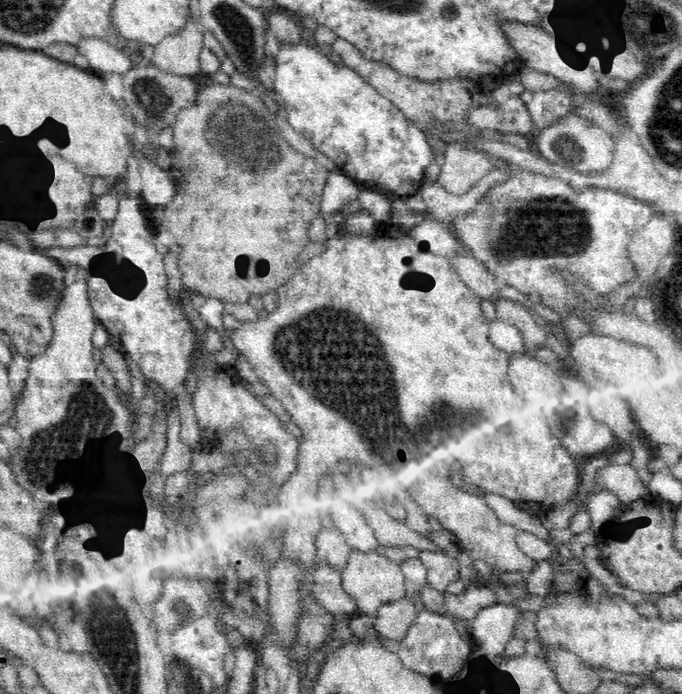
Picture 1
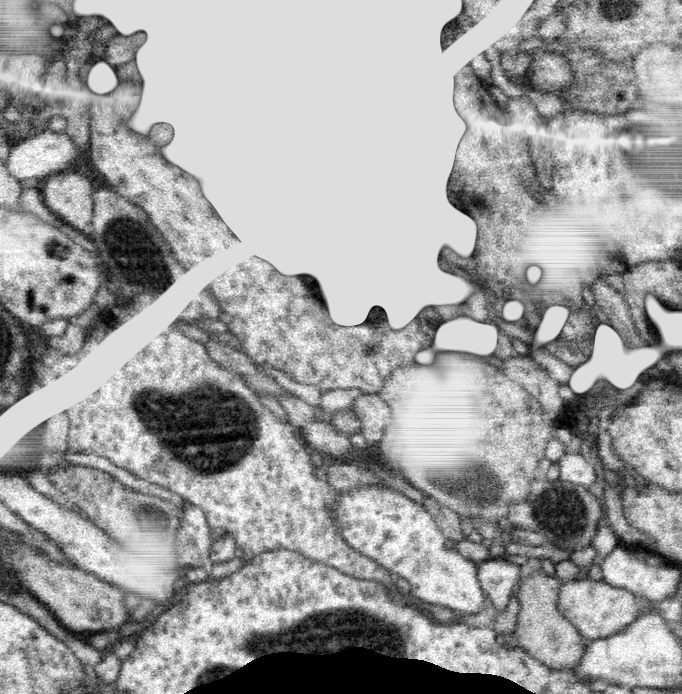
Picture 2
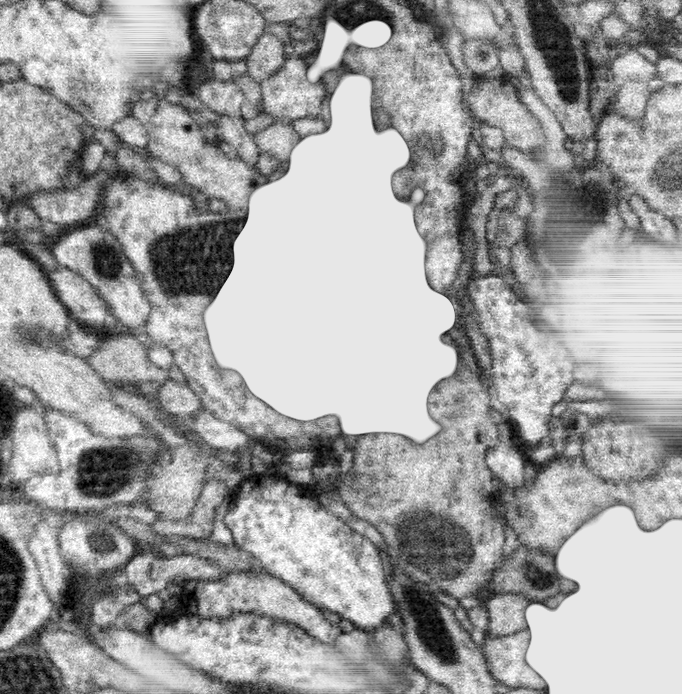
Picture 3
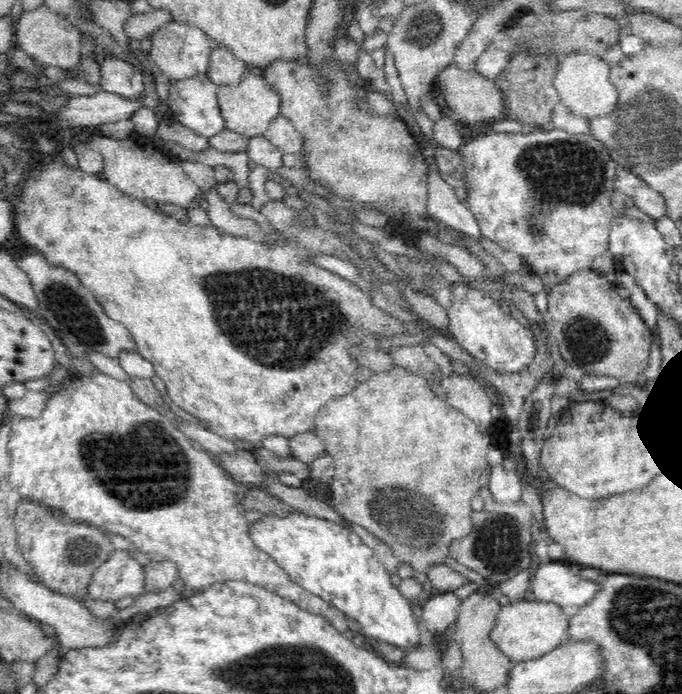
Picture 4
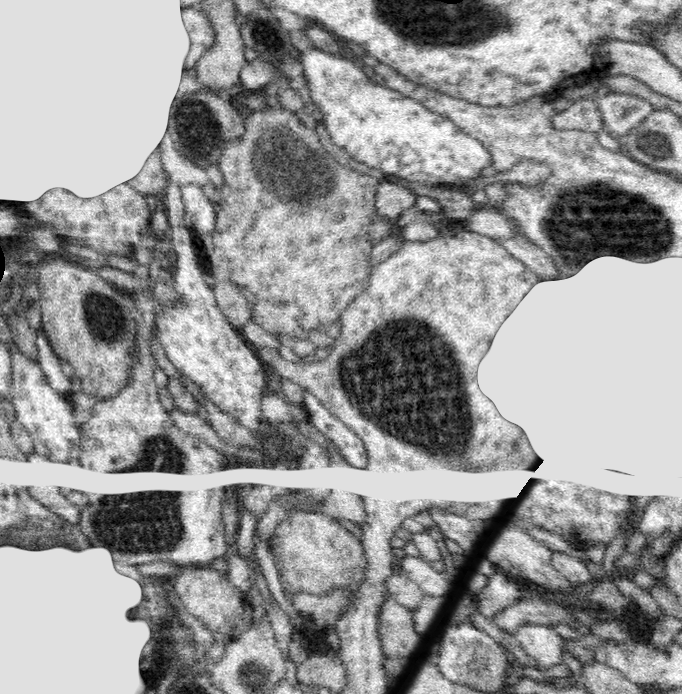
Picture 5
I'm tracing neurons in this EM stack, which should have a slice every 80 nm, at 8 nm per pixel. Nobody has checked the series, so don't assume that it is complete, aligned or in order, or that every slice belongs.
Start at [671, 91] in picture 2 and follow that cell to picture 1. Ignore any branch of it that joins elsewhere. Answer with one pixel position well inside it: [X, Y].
[13, 555]

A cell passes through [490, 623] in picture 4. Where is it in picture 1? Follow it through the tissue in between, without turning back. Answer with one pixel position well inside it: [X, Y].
[178, 54]

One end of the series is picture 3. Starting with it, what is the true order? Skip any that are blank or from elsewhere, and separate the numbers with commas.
3, 1, 5, 4, 2

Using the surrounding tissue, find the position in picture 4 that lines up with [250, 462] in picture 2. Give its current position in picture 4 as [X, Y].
[188, 500]

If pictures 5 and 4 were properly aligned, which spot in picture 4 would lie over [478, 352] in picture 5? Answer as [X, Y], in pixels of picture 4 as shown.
[212, 342]

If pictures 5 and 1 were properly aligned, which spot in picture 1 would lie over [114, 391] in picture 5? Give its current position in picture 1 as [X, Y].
[51, 353]

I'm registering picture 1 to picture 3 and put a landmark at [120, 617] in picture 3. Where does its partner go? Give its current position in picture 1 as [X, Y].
[544, 78]

